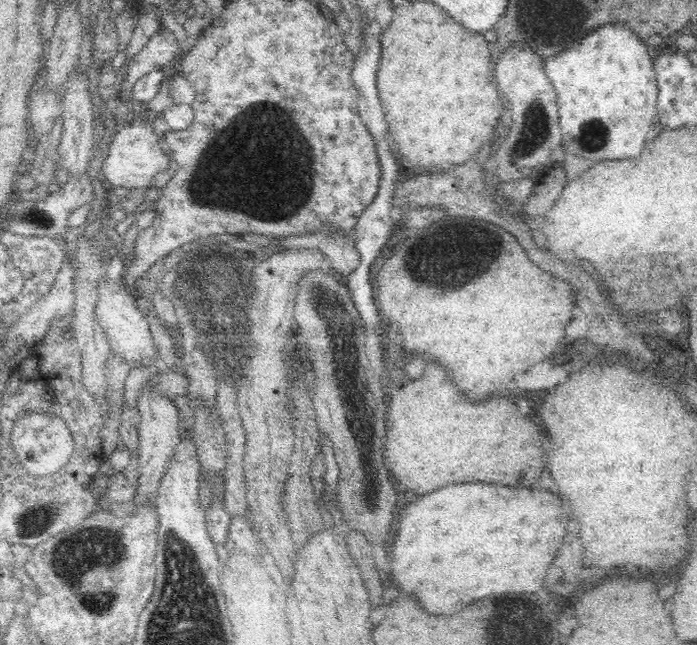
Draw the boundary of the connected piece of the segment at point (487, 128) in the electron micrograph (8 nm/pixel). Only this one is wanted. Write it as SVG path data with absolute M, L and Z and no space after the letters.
M404 2L402 6L398 6L398 8L394 7L394 14L392 14L392 22L390 22L390 26L386 28L386 30L381 31L381 36L380 36L380 43L382 46L382 51L381 51L381 58L378 60L377 64L379 67L377 68L378 72L378 92L380 92L380 102L384 111L384 115L386 115L386 123L389 126L389 136L391 136L391 141L393 142L394 146L394 152L396 153L396 156L398 156L399 160L402 163L405 164L416 164L416 166L440 166L440 164L444 164L444 162L450 162L450 164L464 164L466 160L470 160L470 156L474 156L478 150L480 150L480 147L482 144L484 144L484 140L486 138L490 138L490 134L492 134L492 130L494 130L494 126L498 124L498 118L500 118L500 114L502 114L502 110L504 108L508 108L506 104L507 98L502 98L500 96L500 92L498 92L498 88L496 88L496 84L492 84L490 82L490 60L492 62L495 62L492 59L492 56L494 55L494 48L492 45L488 42L486 42L486 39L484 39L484 34L476 34L475 32L470 32L467 28L464 28L461 24L458 26L457 22L454 22L444 10L440 10L440 7L438 5L434 5L433 2Z

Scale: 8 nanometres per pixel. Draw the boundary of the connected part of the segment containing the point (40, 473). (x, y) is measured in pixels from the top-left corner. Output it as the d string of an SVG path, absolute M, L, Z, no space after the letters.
M28 411L11 430L11 446L16 452L16 461L30 476L46 477L62 470L73 453L73 436L62 418L46 411Z

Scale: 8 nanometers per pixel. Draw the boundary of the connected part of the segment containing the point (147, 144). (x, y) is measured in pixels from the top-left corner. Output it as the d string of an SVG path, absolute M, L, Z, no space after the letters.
M146 120L139 124L124 122L110 141L108 155L104 156L101 172L110 187L123 186L130 190L148 190L153 186L154 176L169 167L173 167L172 157L162 151L162 139L154 133L152 123Z

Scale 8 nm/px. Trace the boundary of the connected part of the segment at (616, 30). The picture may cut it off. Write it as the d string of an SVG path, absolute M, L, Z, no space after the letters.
M604 24L582 37L570 50L546 60L546 74L556 90L562 142L568 153L586 160L622 160L636 158L646 138L655 133L653 118L657 109L657 78L645 41L625 24Z

